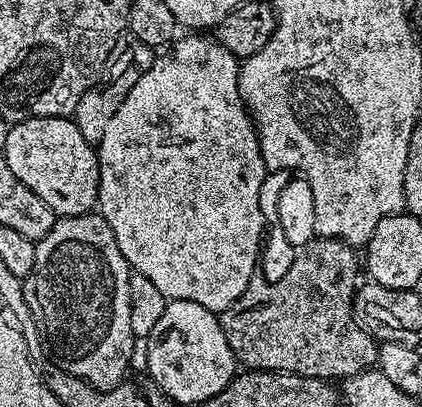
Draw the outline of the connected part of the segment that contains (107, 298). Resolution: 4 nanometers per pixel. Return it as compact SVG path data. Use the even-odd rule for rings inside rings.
M97 211L85 212L79 216L64 216L55 219L52 230L44 234L44 238L36 243L36 266L32 266L32 274L28 274L22 281L22 293L26 299L28 310L38 327L38 334L42 337L48 352L51 352L53 363L59 368L63 368L68 374L88 382L94 388L112 390L118 387L127 379L126 371L130 368L130 359L134 356L134 343L136 337L132 330L132 310L130 309L130 299L128 298L128 286L130 285L131 267L129 262L120 254L120 246L116 242L116 234L112 234L112 226Z

